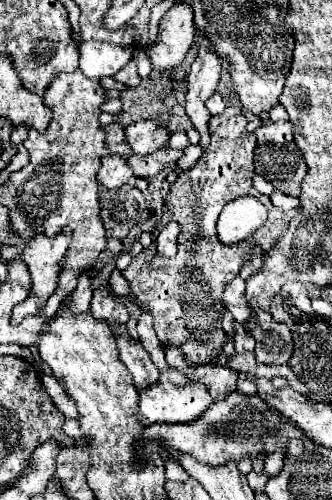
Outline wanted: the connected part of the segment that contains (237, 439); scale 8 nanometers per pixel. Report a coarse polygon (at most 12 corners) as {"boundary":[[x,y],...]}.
{"boundary":[[232,393],[188,425],[150,425],[208,465],[304,437],[264,399]]}

